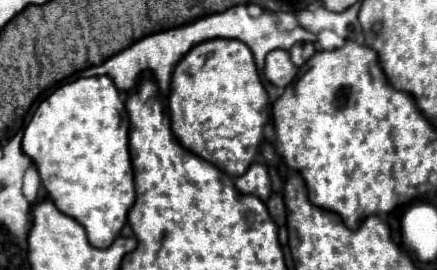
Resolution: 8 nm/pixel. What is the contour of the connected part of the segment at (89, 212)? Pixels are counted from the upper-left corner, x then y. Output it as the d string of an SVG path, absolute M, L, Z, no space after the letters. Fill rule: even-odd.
M108 76L78 78L56 88L34 112L22 140L28 158L38 166L42 184L54 206L84 226L88 240L96 248L108 248L120 234L126 214L134 204L134 172L128 150L128 114L118 88Z

